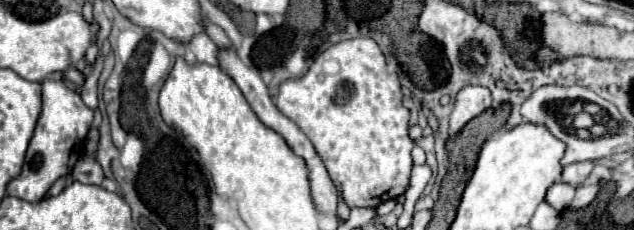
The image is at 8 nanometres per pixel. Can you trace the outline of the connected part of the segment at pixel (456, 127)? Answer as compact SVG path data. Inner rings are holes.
M465 87L459 91L451 111L449 135L457 135L471 119L491 107L491 93L487 87Z

